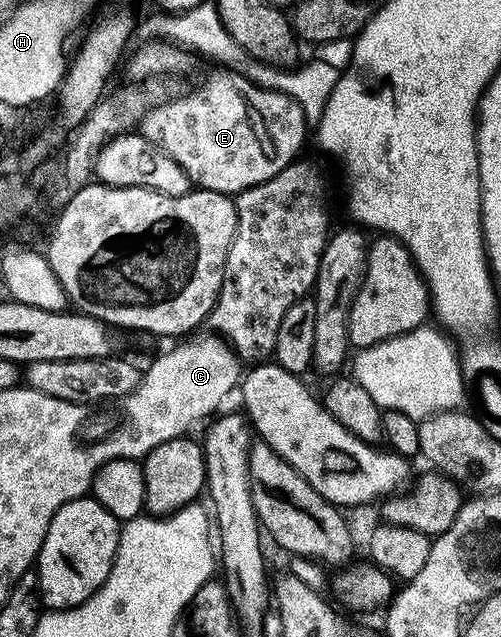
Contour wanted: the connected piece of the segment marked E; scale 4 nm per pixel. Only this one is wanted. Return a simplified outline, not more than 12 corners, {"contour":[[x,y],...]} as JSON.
{"contour":[[241,72],[140,120],[199,190],[235,196],[301,154],[302,103]]}

